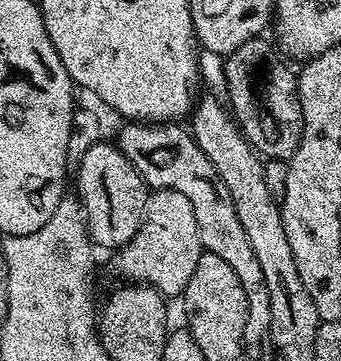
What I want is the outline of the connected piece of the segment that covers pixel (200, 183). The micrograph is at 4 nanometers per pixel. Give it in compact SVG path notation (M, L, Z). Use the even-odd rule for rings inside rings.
M123 123L117 144L121 152L131 160L133 167L137 167L148 190L181 191L181 195L189 199L204 250L225 259L225 263L229 263L229 267L233 267L237 274L241 291L245 291L248 330L254 331L262 325L263 328L270 326L269 287L265 283L265 271L261 271L261 263L257 255L253 255L253 247L249 247L249 235L245 235L241 219L237 219L233 199L225 183L221 183L217 167L209 163L205 151L197 147L190 132L181 126L179 123Z

